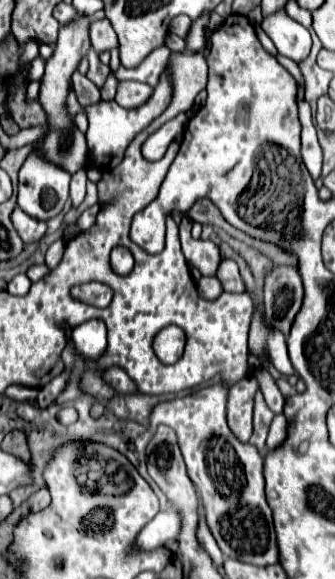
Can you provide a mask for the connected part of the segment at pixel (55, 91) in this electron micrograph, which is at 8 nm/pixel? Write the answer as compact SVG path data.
M80 17L74 23L70 23L66 27L60 27L60 37L54 45L54 53L46 61L46 71L40 79L38 101L48 115L48 121L44 125L48 129L48 133L46 133L44 139L40 139L34 145L34 149L42 151L46 161L54 163L56 167L62 167L68 173L76 173L78 169L84 169L86 159L88 159L84 133L76 127L74 117L68 113L68 105L66 105L70 85L72 85L72 75L74 75L74 71L78 71L78 63L82 61L82 57L86 57L88 49L90 49L90 37L88 37L88 19L86 17Z

